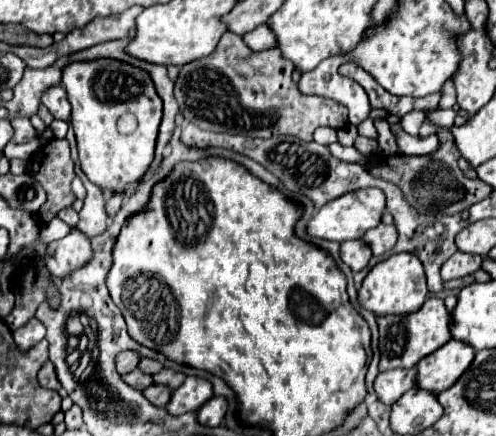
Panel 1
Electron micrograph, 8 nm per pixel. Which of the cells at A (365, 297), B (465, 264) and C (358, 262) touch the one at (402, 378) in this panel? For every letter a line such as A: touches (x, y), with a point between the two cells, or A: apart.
A: apart
B: apart
C: apart

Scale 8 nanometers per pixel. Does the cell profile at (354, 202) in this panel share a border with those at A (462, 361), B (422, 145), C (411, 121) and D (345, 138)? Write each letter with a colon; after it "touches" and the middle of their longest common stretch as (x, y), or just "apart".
A: apart
B: apart
C: apart
D: apart

